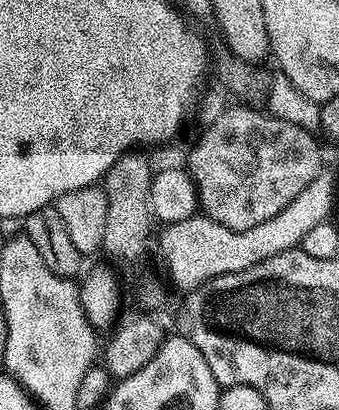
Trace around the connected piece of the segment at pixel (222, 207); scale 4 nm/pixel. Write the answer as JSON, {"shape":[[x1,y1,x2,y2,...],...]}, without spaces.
{"shape":[[255,105,228,107,222,116,207,123,203,129,196,147,188,154,186,169,196,185,203,217,231,230,254,228,254,224,263,224,270,216,278,216,306,184,322,173,317,135,306,128,298,128,298,124,286,124,286,120,278,120]]}

